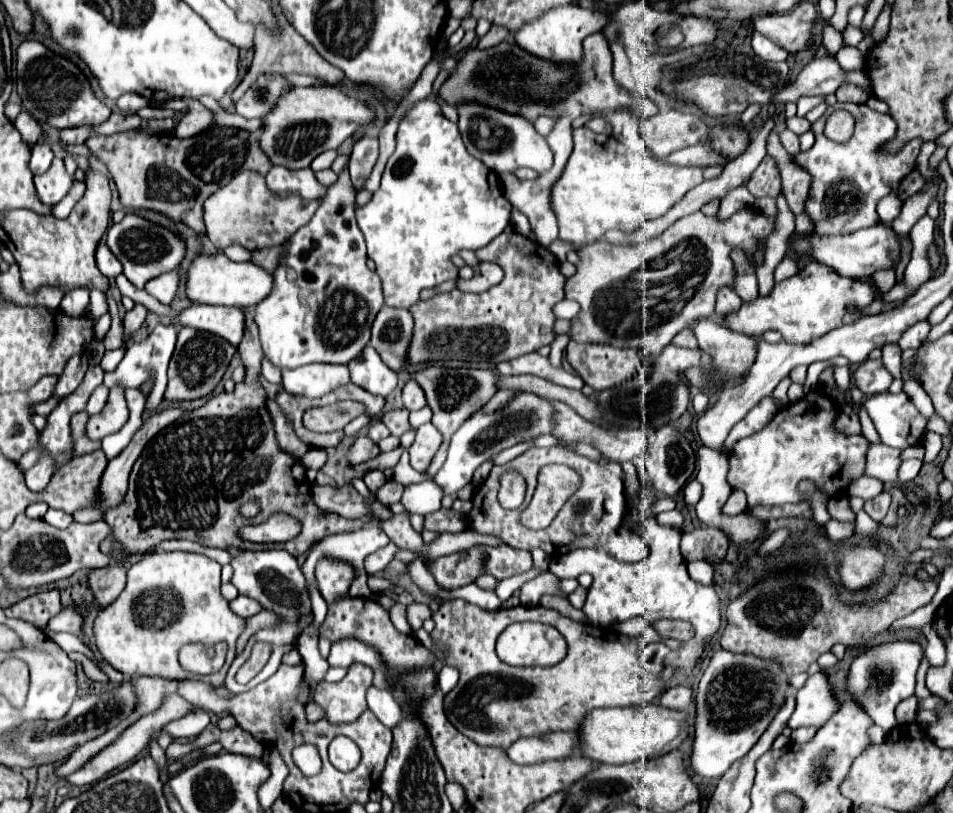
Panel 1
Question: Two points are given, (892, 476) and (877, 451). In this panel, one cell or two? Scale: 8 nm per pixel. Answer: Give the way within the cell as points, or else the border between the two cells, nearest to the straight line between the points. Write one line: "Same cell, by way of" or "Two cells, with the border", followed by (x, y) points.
Same cell, by way of (881, 469)

